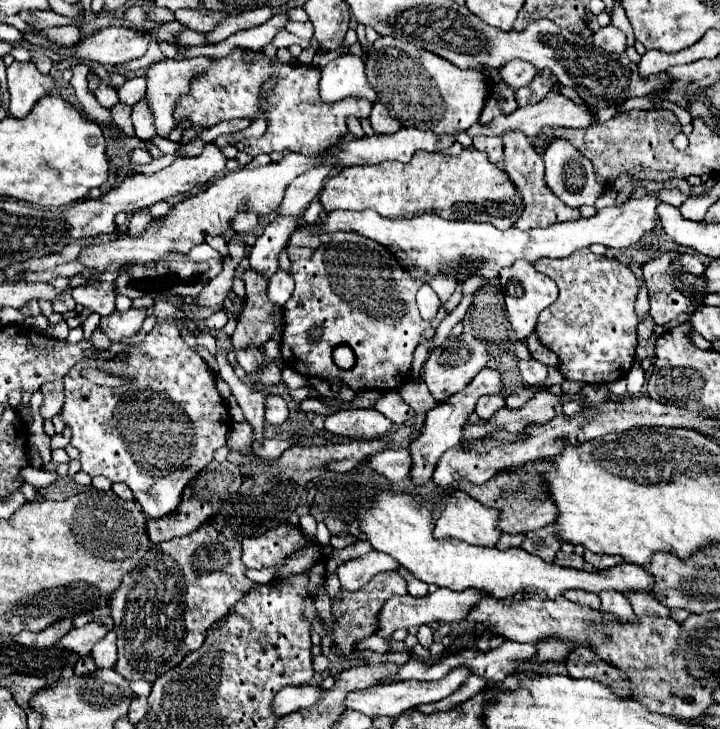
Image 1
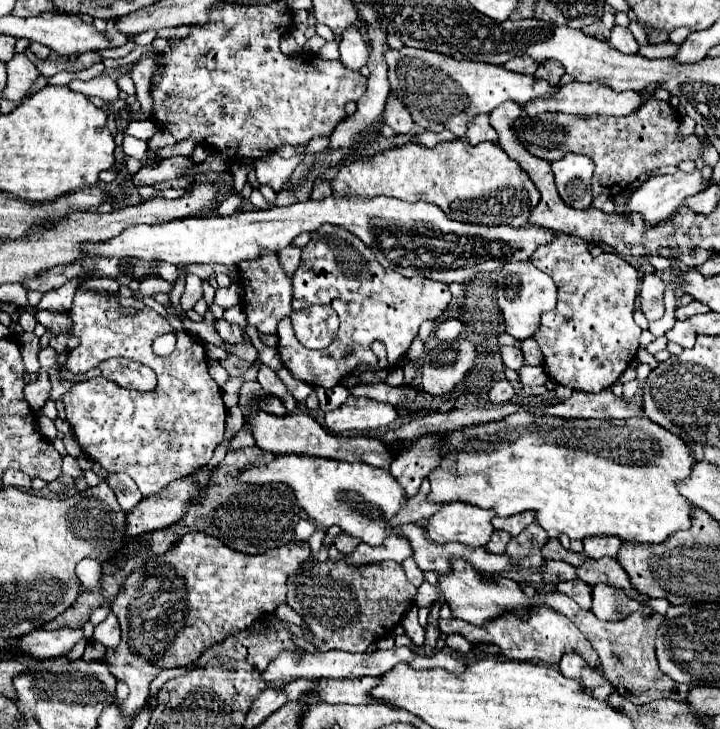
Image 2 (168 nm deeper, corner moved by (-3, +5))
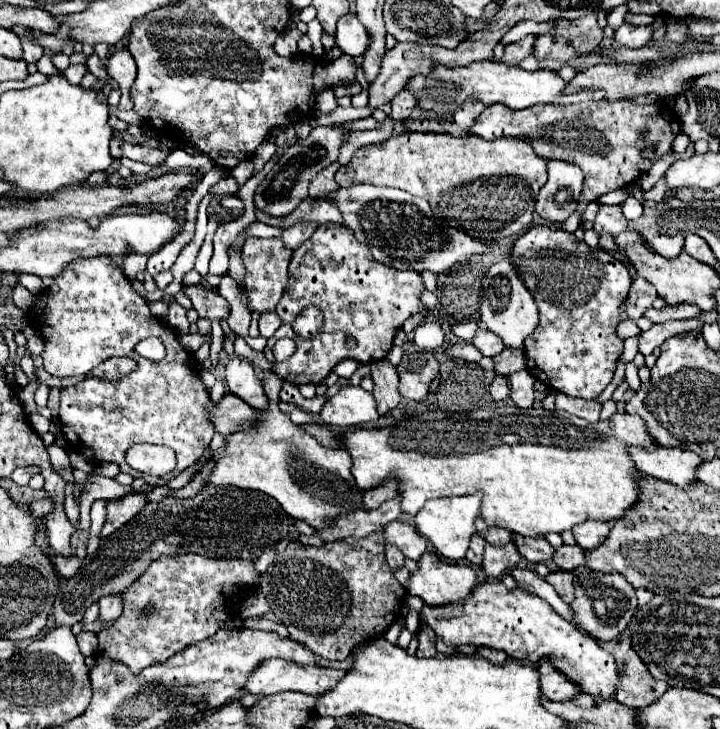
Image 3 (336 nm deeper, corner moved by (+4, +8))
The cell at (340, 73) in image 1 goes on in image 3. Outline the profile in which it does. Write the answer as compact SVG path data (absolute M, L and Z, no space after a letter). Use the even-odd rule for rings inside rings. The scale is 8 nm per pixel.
M346 14L338 20L338 32L336 32L336 46L348 54L348 56L364 56L368 50L368 32L364 32L364 26L360 20L356 20L356 14Z

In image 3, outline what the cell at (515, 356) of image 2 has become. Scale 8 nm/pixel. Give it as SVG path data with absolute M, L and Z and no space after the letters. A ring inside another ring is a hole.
M480 328L476 332L476 336L472 338L472 344L482 352L482 356L490 356L490 358L496 356L498 352L502 352L502 348L504 348L504 342L500 340L500 336L492 334L486 328Z

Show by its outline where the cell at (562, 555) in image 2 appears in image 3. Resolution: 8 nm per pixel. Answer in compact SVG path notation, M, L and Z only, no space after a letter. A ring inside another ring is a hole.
M512 536L518 552L522 558L526 558L528 562L546 562L552 558L552 552L554 548L548 544L548 540L544 536L530 536L530 538L524 538L524 536Z

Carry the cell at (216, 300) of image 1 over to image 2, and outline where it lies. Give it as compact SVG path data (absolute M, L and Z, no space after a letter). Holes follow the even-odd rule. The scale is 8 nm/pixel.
M187 275L185 293L181 295L181 307L189 311L199 299L203 299L203 281L197 275Z

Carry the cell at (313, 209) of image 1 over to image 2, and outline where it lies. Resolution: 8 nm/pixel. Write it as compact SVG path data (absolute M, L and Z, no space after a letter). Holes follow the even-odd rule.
M319 181L313 185L313 193L311 193L311 199L313 201L321 201L323 197L331 195L331 187L329 187L329 181Z

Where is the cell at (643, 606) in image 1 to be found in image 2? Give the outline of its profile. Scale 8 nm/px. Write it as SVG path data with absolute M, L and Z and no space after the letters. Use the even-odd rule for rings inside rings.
M585 559L585 563L581 567L577 567L577 575L581 581L595 585L595 583L607 583L613 587L619 587L623 591L627 591L627 595L631 595L631 599L639 601L641 605L647 605L649 597L641 595L639 591L635 591L635 587L631 585L629 575L623 571L623 567L617 563L617 559Z

